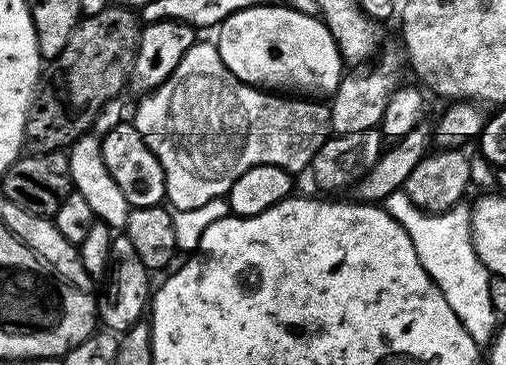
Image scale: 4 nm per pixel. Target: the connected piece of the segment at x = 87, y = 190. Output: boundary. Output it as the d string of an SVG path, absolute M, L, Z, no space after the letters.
M116 96L104 103L103 109L92 122L91 129L80 135L68 151L69 180L75 192L83 197L83 200L86 201L88 207L92 210L93 216L99 222L105 223L112 231L120 231L127 226L130 208L125 199L124 191L114 181L109 167L107 168L104 163L102 143L111 131L119 125L122 119L124 113L122 100L121 96Z

